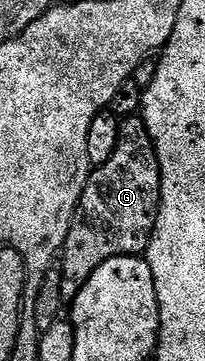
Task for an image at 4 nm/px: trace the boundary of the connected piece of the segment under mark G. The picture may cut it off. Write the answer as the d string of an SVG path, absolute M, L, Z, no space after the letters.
M134 114L121 119L115 153L90 174L77 206L65 246L59 256L59 295L72 301L87 285L91 273L120 255L144 256L161 208L161 162L144 118Z

